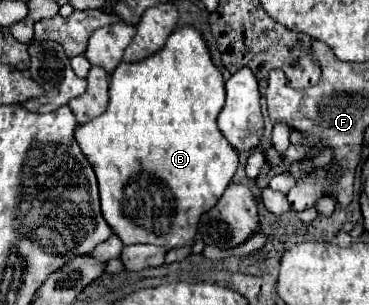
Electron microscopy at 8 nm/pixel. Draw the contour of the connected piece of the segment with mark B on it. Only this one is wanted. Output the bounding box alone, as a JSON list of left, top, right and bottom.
[74,25,238,249]

